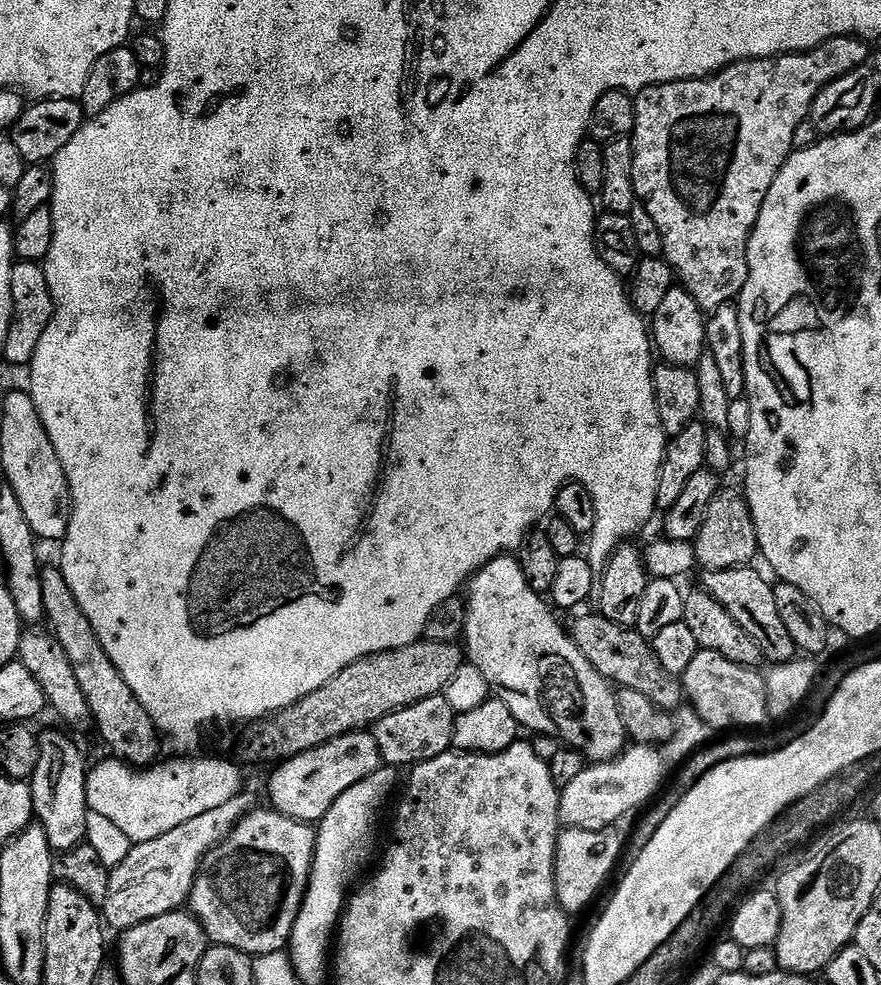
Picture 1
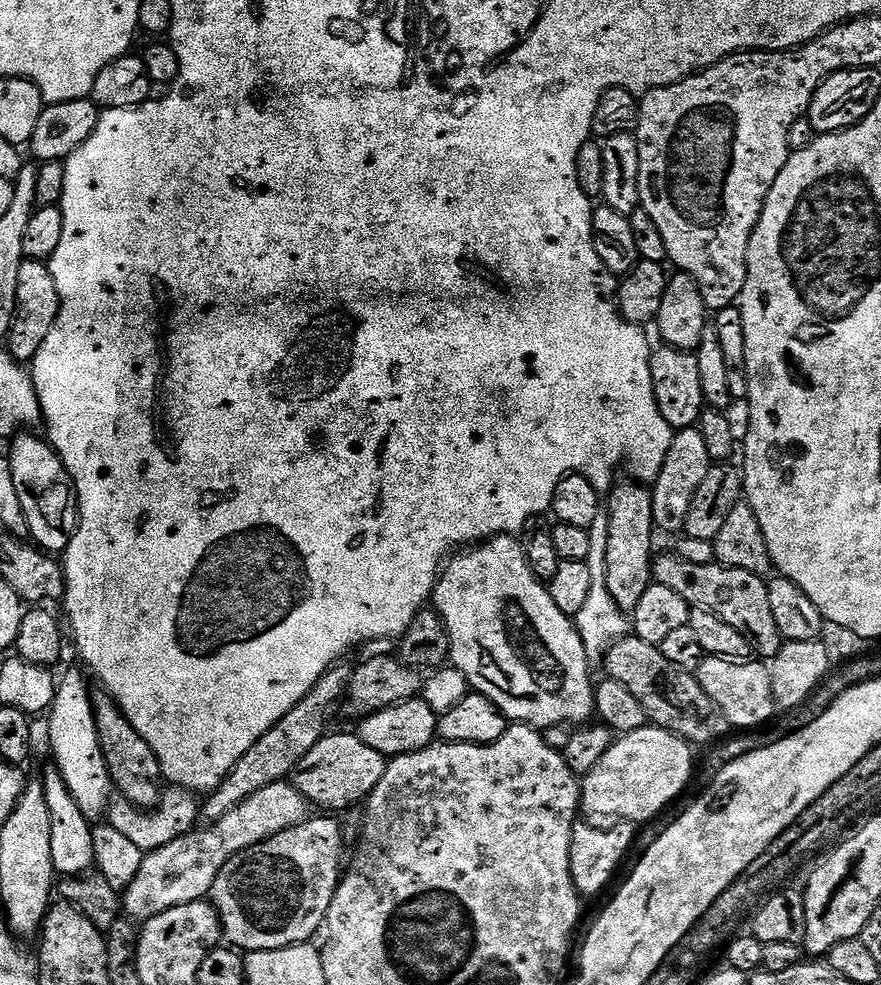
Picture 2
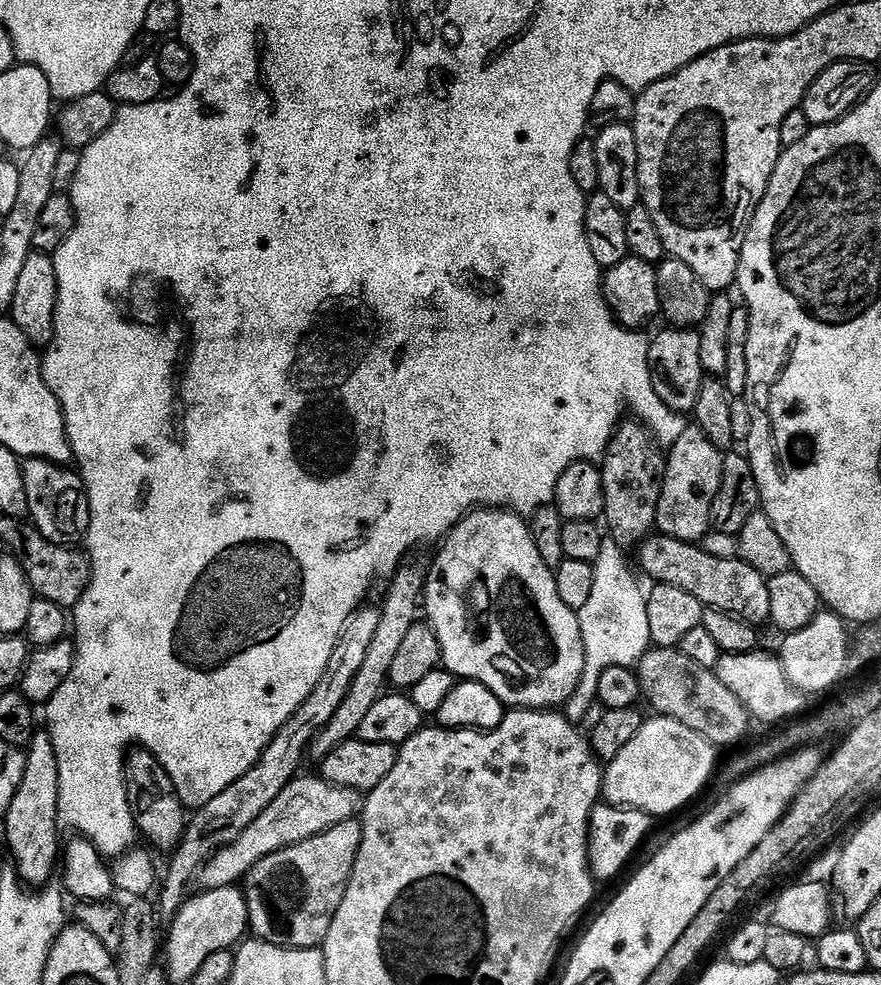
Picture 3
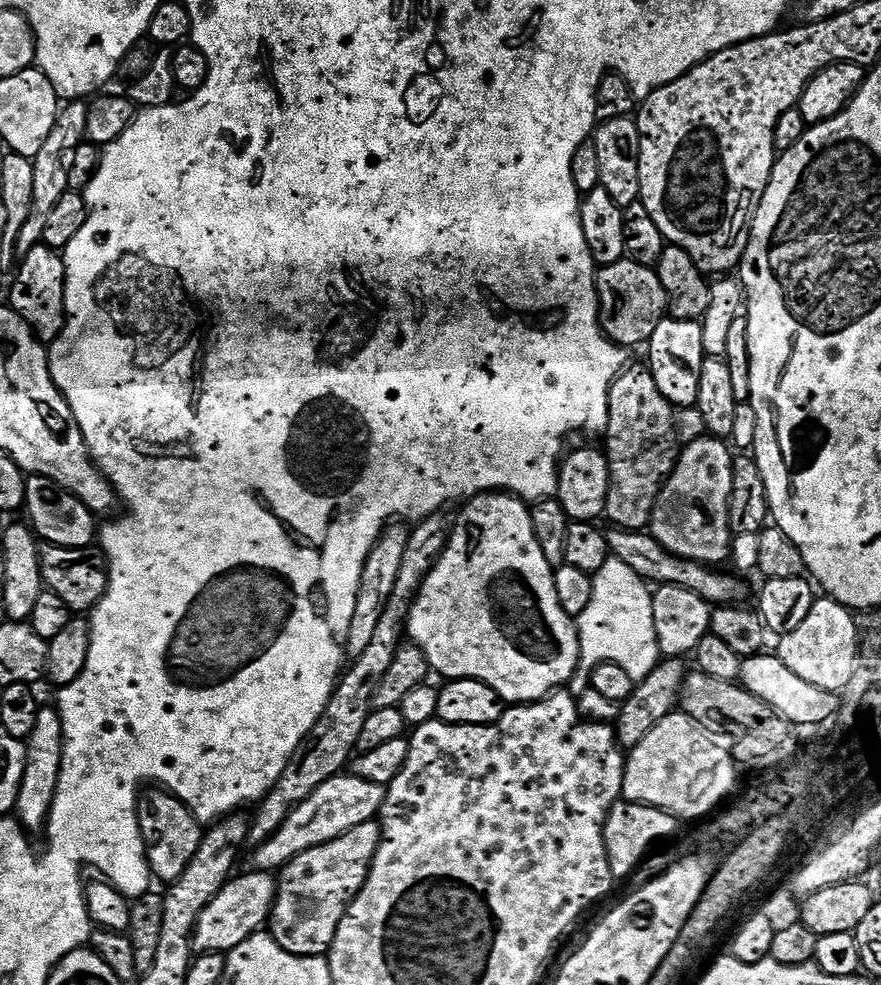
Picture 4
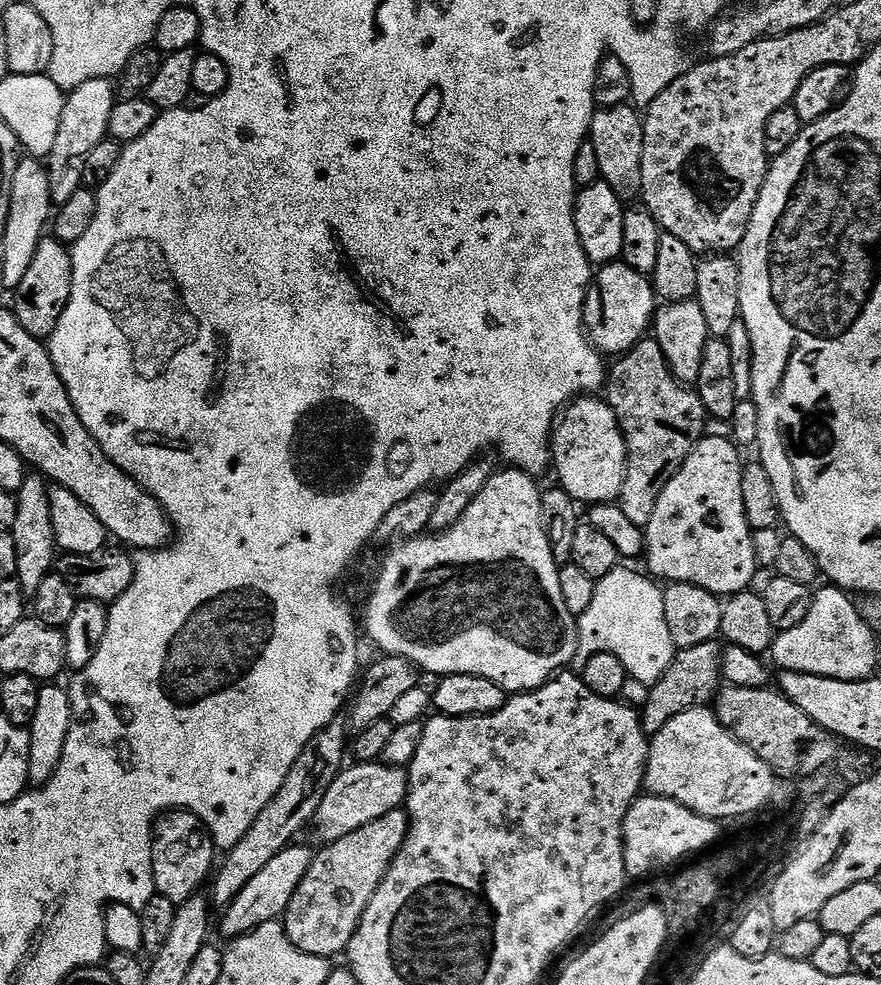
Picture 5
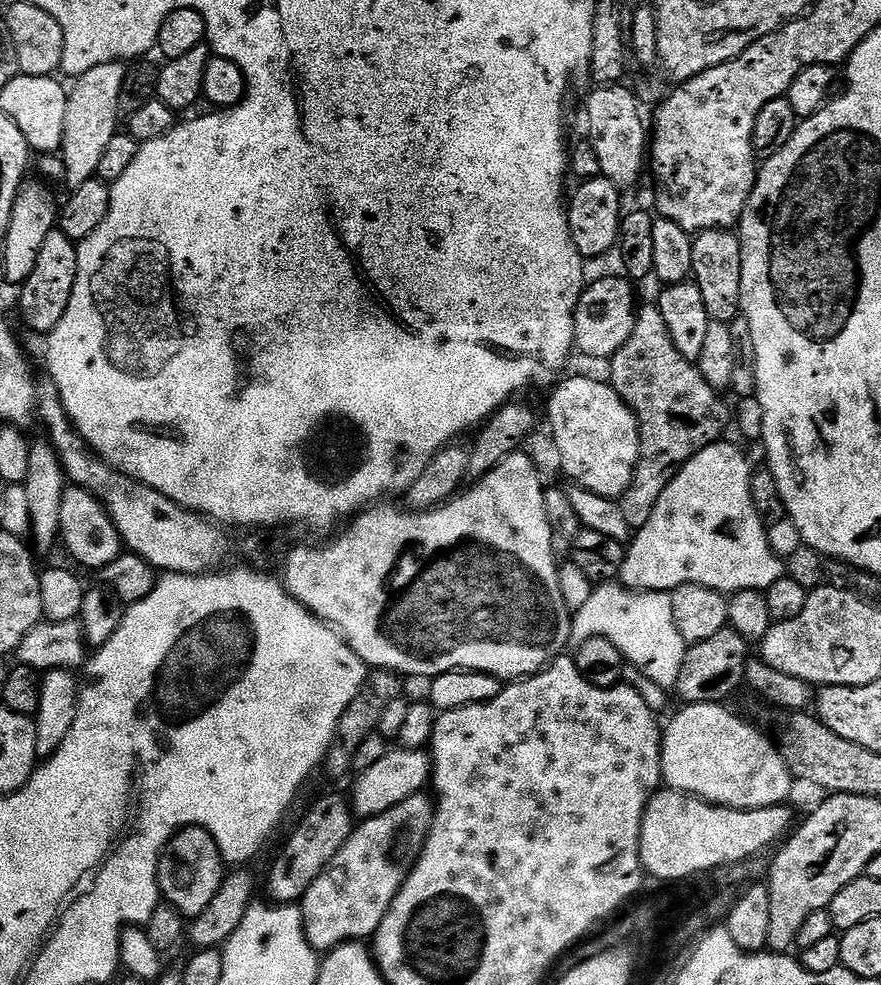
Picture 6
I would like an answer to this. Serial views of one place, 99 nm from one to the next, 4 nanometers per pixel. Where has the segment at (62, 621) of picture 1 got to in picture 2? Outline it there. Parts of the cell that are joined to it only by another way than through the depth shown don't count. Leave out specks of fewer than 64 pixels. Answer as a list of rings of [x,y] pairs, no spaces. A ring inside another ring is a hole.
[[[99,691],[91,693],[92,713],[113,789],[138,809],[155,809],[162,795],[162,769],[158,758],[154,750],[150,750],[150,742],[146,742],[146,738],[142,738],[142,734],[138,734],[138,730],[134,730],[132,723],[126,719],[115,698],[107,691]]]

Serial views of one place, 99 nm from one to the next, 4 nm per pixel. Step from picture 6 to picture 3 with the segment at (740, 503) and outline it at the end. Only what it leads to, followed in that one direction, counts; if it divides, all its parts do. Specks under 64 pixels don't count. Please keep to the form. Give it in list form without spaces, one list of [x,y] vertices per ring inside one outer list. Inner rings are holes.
[[[689,426],[682,434],[682,438],[678,438],[678,442],[674,442],[667,449],[666,463],[664,466],[664,485],[662,486],[662,494],[658,498],[658,510],[656,511],[656,528],[659,535],[669,536],[675,540],[682,541],[683,544],[696,544],[703,541],[704,537],[708,535],[712,528],[712,507],[716,505],[716,495],[722,486],[722,474],[724,473],[725,457],[722,455],[721,449],[714,446],[714,442],[710,442],[710,438],[706,438],[706,434],[702,434],[702,430],[695,426]]]

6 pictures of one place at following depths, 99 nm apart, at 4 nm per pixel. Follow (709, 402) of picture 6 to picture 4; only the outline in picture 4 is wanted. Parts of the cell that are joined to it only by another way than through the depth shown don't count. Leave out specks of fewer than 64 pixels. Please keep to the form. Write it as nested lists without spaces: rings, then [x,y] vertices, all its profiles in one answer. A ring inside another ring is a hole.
[[[643,363],[634,364],[625,367],[610,386],[608,427],[602,433],[602,448],[610,466],[610,490],[604,516],[612,519],[615,527],[630,532],[651,525],[660,489],[672,477],[682,451],[677,409],[662,398],[652,371]]]

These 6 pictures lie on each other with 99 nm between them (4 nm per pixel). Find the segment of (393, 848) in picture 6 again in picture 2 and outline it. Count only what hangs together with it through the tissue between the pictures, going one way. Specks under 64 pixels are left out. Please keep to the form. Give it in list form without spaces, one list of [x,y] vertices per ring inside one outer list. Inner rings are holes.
[[[328,814],[316,815],[305,824],[282,830],[261,844],[242,850],[230,858],[230,862],[222,866],[218,878],[214,878],[210,903],[220,915],[223,939],[241,953],[282,950],[295,944],[307,944],[319,928],[321,931],[325,927],[330,902],[334,902],[336,887],[342,879],[340,859],[344,856],[344,836],[336,821],[339,819]]]

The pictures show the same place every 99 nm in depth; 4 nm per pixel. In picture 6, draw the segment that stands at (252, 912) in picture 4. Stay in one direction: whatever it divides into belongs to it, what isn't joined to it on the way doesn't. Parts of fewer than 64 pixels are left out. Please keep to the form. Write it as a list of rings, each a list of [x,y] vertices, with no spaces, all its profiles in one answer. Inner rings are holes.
[[[324,796],[304,816],[304,821],[292,832],[292,837],[284,844],[280,857],[272,864],[268,874],[269,901],[290,904],[304,899],[306,890],[314,886],[318,874],[334,862],[334,854],[346,846],[354,831],[354,813],[349,801],[340,796]]]

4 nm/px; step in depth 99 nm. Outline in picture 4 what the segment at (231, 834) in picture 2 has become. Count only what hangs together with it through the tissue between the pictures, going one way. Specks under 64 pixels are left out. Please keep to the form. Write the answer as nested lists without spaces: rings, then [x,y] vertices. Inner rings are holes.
[[[341,774],[322,782],[322,786],[290,813],[266,843],[255,845],[251,867],[257,872],[279,873],[290,861],[298,858],[298,854],[306,854],[306,850],[314,850],[314,846],[322,846],[346,834],[346,830],[362,826],[362,822],[376,820],[384,804],[385,791],[385,785],[366,782],[366,778],[351,774]]]

